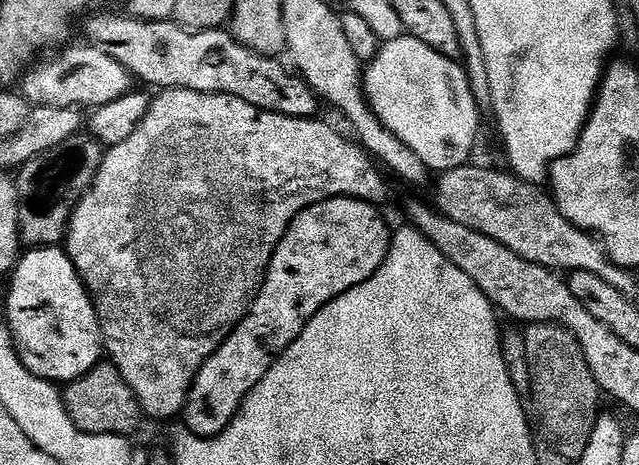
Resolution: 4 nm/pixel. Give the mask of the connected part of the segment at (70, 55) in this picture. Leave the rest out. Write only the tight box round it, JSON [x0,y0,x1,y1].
[21,46,133,110]

